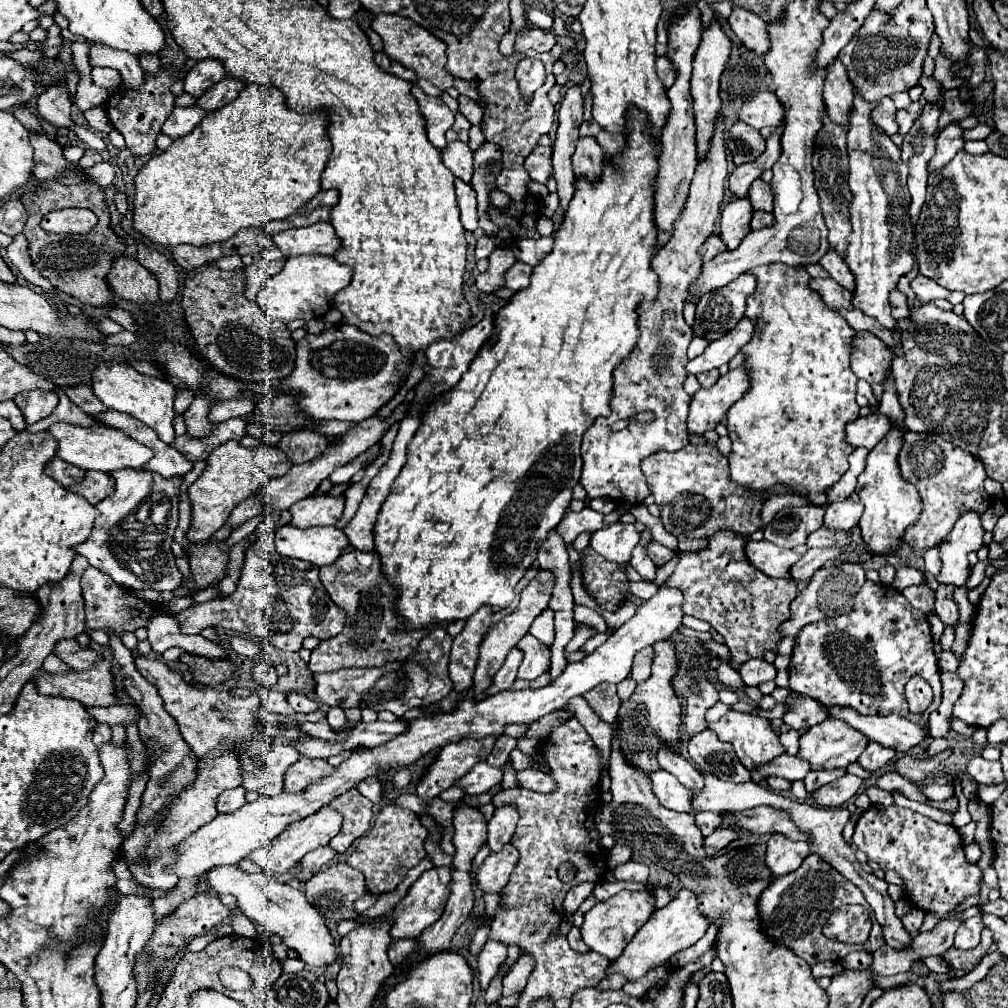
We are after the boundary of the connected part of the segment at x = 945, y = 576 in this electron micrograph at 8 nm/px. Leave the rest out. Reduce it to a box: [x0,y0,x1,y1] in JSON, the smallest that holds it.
[936,513,984,587]

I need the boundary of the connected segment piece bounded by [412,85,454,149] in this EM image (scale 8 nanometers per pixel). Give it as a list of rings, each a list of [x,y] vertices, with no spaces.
[[[413,85],[412,95],[416,97],[420,111],[424,113],[424,119],[428,123],[426,131],[428,131],[430,143],[438,149],[446,149],[448,141],[446,141],[444,133],[454,125],[454,113],[442,103],[442,99],[426,95],[418,85]]]

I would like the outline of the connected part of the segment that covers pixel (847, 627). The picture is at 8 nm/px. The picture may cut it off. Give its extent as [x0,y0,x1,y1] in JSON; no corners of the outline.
[790,581,940,715]

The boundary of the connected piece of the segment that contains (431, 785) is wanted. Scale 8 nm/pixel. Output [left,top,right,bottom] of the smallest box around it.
[418,737,496,801]

